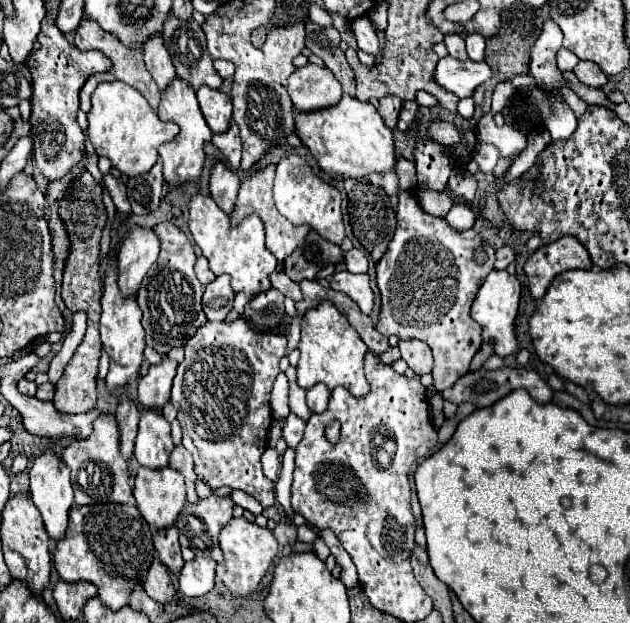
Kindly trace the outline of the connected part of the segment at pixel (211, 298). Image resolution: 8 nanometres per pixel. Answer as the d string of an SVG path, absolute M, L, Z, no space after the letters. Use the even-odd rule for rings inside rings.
M220 275L214 281L210 281L202 297L202 309L206 313L206 319L224 321L224 317L232 311L234 295L236 293L230 287L230 275Z

